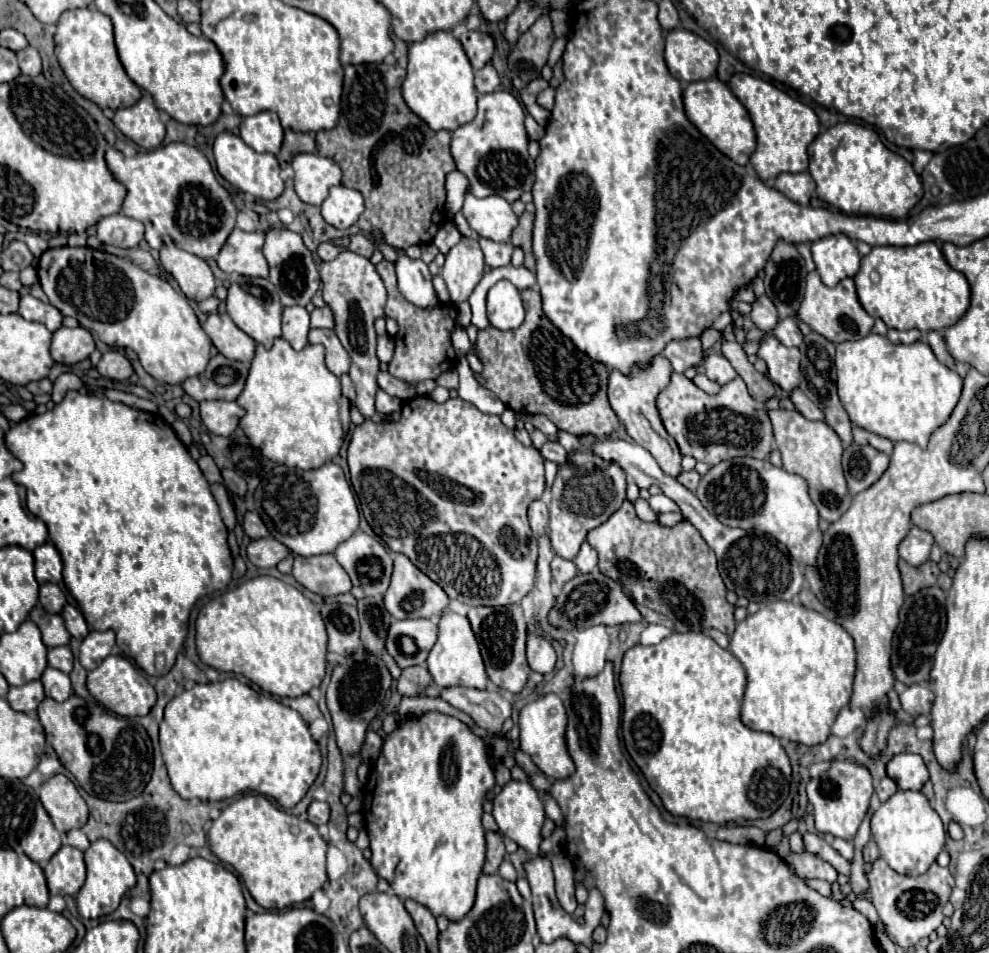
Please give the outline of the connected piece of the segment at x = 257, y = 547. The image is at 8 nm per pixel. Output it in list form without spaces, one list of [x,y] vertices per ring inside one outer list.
[[[272,536],[250,540],[246,552],[248,552],[248,560],[258,568],[272,568],[290,554],[290,550],[284,548],[284,544],[280,544]]]

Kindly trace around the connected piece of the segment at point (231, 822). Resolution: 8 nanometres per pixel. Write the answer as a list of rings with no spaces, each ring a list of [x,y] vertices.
[[[242,794],[226,810],[222,810],[222,814],[216,820],[212,820],[208,828],[208,842],[210,850],[242,876],[256,904],[268,910],[284,910],[292,904],[300,904],[308,900],[316,890],[320,890],[328,880],[326,876],[328,844],[318,834],[318,828],[308,820],[300,820],[298,816],[282,812],[262,794]]]

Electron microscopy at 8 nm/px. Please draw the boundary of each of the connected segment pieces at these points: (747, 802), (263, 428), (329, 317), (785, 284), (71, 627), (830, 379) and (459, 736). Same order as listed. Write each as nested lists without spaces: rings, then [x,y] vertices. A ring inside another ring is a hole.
[[[672,632],[656,646],[632,646],[622,658],[620,688],[624,696],[624,746],[670,814],[726,824],[740,818],[768,818],[774,814],[774,804],[778,810],[786,800],[790,760],[776,736],[750,730],[742,724],[740,704],[746,690],[744,666],[710,636],[702,632]]]
[[[276,338],[272,348],[264,348],[262,344],[258,344],[250,366],[250,374],[246,378],[246,386],[236,398],[236,402],[246,412],[240,418],[240,428],[250,438],[252,446],[256,446],[272,462],[290,468],[320,468],[338,454],[349,433],[350,401],[340,390],[340,380],[324,364],[322,344],[306,344],[302,350],[294,350],[284,338]]]
[[[328,306],[324,308],[314,308],[310,314],[310,326],[312,328],[334,328],[334,314]]]
[[[778,240],[768,264],[764,266],[766,296],[778,308],[780,318],[796,316],[804,298],[806,266],[794,244]]]
[[[66,604],[62,610],[62,618],[66,624],[66,630],[76,638],[76,640],[84,640],[88,636],[88,624],[84,620],[84,616],[80,614],[78,608],[74,608],[72,604]]]
[[[810,332],[804,336],[800,348],[802,352],[802,384],[800,384],[800,392],[804,392],[824,414],[826,414],[826,424],[840,436],[840,440],[844,442],[844,446],[852,444],[852,422],[844,410],[844,406],[840,404],[840,398],[836,394],[836,366],[834,366],[834,344],[828,342],[824,336]]]
[[[426,712],[400,722],[398,730],[384,738],[380,756],[364,788],[362,810],[370,836],[370,862],[376,874],[388,880],[396,896],[412,898],[430,908],[434,916],[446,916],[448,920],[462,920],[470,912],[486,854],[482,806],[494,784],[494,768],[484,740],[454,716]]]

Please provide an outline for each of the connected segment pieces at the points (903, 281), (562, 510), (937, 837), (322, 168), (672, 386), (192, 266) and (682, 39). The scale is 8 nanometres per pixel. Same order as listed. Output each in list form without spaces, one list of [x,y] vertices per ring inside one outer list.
[[[934,242],[902,248],[874,246],[870,254],[862,258],[854,284],[862,308],[872,318],[882,318],[888,328],[896,330],[946,330],[956,324],[970,306],[970,286],[964,274],[948,266]]]
[[[590,450],[570,454],[568,464],[560,466],[558,476],[552,486],[550,502],[550,526],[548,536],[554,554],[574,560],[586,534],[606,522],[626,500],[626,474],[620,466],[602,460]]]
[[[898,790],[872,814],[872,840],[878,844],[880,858],[884,858],[888,866],[898,874],[924,874],[936,860],[936,856],[942,852],[944,838],[946,834],[942,820],[922,792]]]
[[[298,154],[292,160],[294,188],[300,200],[306,204],[322,204],[332,186],[340,184],[340,166],[318,154]]]
[[[672,374],[666,390],[658,396],[658,410],[668,434],[676,440],[682,456],[692,456],[698,462],[718,464],[736,456],[768,458],[772,450],[772,424],[762,402],[756,402],[740,376],[722,386],[720,394],[710,396],[694,386],[684,374]]]
[[[164,244],[160,248],[160,264],[174,276],[188,300],[200,302],[214,294],[216,278],[206,260],[184,252],[174,244]]]
[[[674,28],[666,36],[666,64],[682,82],[714,78],[718,66],[716,48],[686,28]]]

